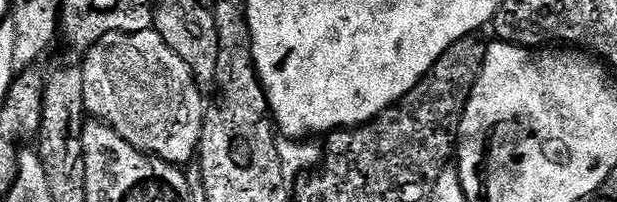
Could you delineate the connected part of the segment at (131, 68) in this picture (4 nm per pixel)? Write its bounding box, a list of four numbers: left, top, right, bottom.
[82,29,205,165]

